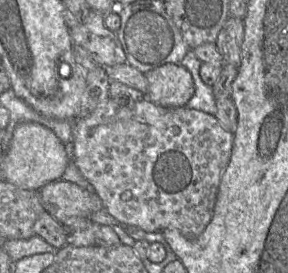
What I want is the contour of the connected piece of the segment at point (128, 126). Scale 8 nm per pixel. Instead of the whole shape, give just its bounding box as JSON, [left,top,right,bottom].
[72,98,234,240]

